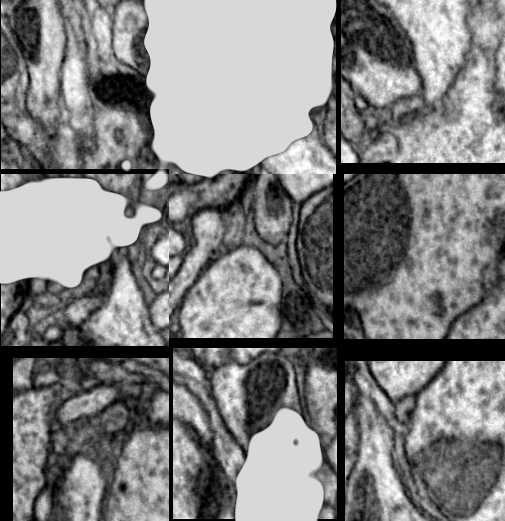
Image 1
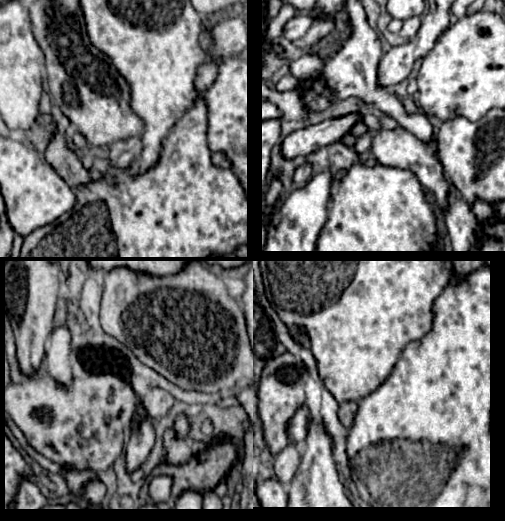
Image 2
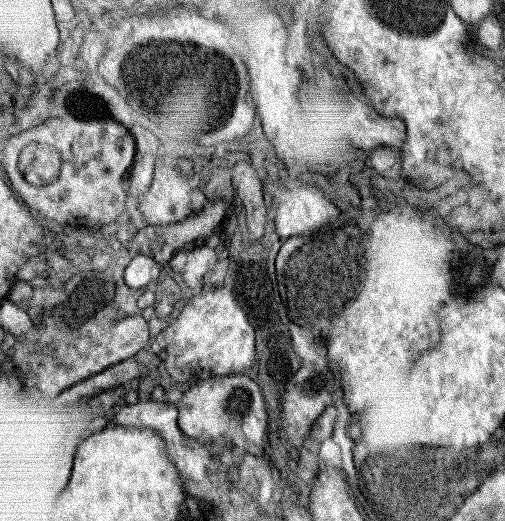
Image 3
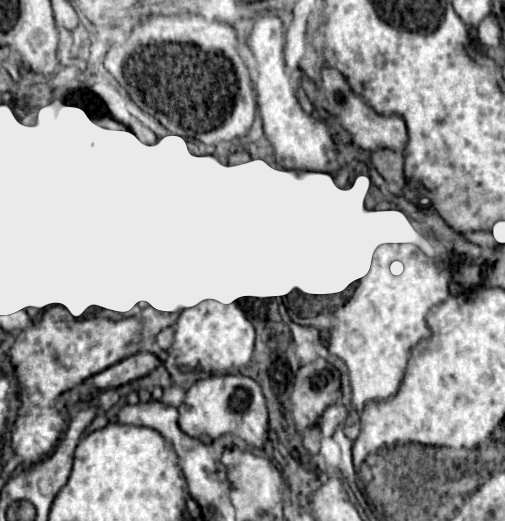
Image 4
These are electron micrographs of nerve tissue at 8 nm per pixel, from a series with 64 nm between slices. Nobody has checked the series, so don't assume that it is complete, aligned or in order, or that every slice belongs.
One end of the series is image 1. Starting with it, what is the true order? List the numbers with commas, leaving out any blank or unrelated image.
1, 2, 3, 4

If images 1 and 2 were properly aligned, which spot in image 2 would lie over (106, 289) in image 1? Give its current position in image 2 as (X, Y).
(342, 40)

